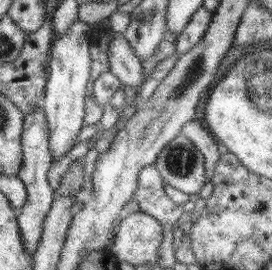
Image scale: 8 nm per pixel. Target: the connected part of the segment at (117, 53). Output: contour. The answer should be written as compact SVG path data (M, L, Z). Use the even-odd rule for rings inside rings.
M110 32L115 39L108 43L108 58L110 73L115 74L122 86L141 88L145 74L142 72L142 63L136 57L134 49L127 42L127 38L120 32Z

